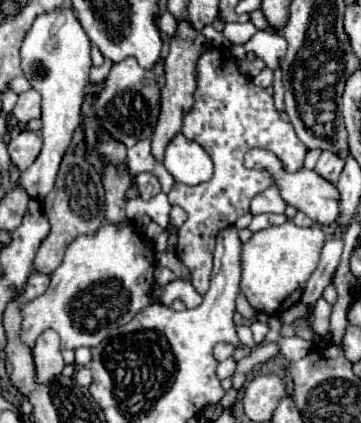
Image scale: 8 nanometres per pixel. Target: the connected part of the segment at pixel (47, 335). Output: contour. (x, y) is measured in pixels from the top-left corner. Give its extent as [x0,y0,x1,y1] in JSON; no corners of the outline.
[32,330,64,384]

